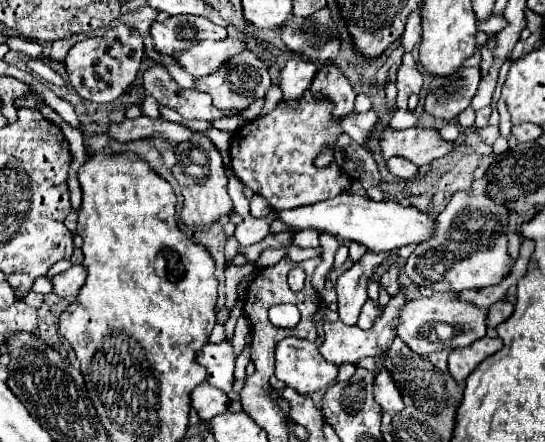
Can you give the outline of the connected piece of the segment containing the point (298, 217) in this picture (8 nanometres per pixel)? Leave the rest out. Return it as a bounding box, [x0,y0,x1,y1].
[278,193,436,251]

